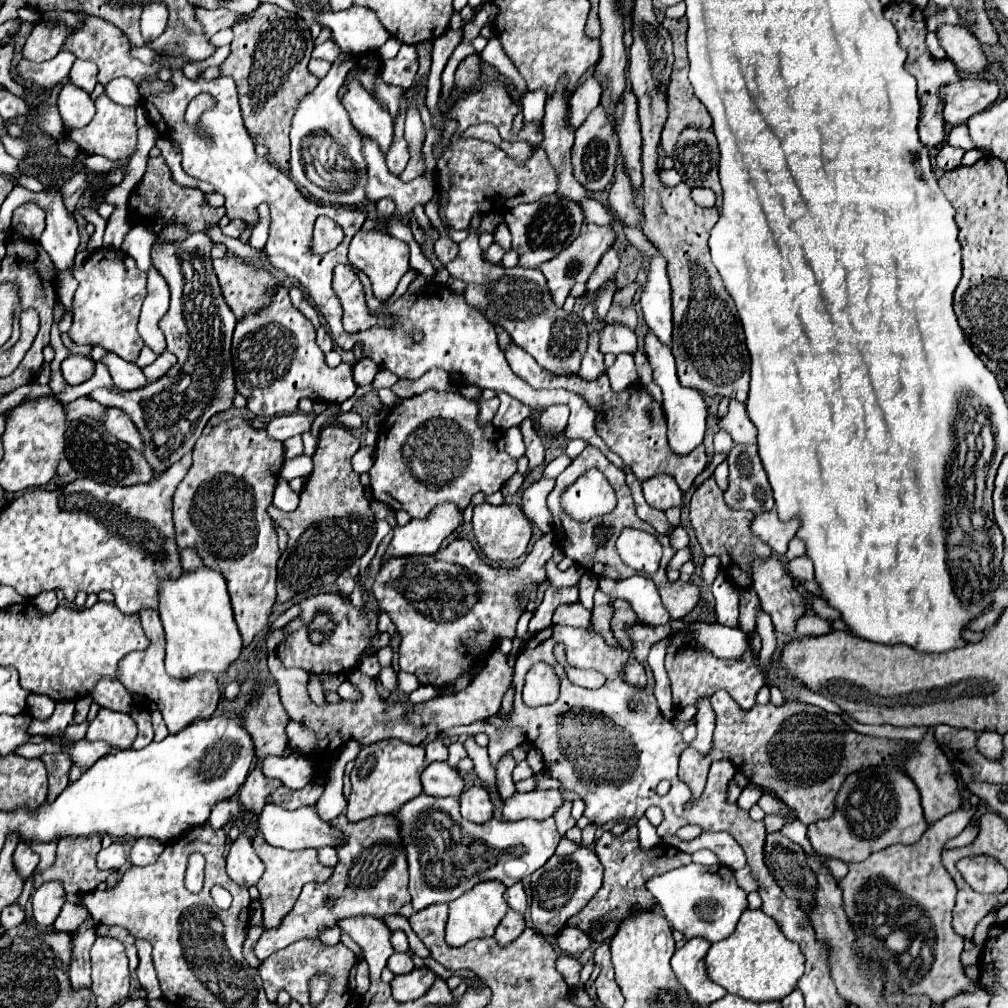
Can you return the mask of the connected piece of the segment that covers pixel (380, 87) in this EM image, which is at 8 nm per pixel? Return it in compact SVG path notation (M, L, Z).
M378 77L374 86L375 97L389 109L393 117L399 113L399 103L401 103L401 89L385 83L381 77Z

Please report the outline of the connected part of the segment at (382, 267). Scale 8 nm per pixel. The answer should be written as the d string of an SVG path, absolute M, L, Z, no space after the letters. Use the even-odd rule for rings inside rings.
M359 231L349 245L349 263L371 279L375 297L385 301L395 293L397 283L409 271L409 247L405 241L399 241L381 231Z

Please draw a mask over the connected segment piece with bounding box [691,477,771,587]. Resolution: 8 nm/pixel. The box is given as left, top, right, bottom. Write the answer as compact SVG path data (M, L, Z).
M713 477L703 481L703 485L691 497L691 525L697 533L703 553L717 555L721 559L721 569L739 587L751 585L751 555L755 553L761 559L771 555L771 547L767 547L767 543L763 543L759 537L751 535L751 529L749 529L751 519L755 519L755 513L727 507L727 503L723 499L723 491L717 487Z

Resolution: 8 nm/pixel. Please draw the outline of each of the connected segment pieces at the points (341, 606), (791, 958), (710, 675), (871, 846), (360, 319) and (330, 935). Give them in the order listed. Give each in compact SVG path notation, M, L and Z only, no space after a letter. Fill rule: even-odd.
M319 593L319 595L313 595L313 597L307 597L299 603L301 607L301 613L299 613L299 619L303 621L303 627L293 631L291 635L285 637L285 641L279 643L277 647L277 655L279 659L283 661L285 667L299 667L299 669L305 669L307 673L333 673L333 675L339 675L339 673L347 673L351 669L357 669L361 659L363 659L363 649L369 649L371 645L371 639L375 635L379 635L379 629L377 629L377 619L379 619L379 613L369 609L369 607L355 607L351 601L343 599L339 593ZM317 611L325 611L331 615L331 621L333 621L333 629L329 635L325 635L325 639L321 643L313 643L309 639L309 623L313 619L313 615Z
M761 909L743 911L735 931L711 945L705 957L707 975L727 989L727 993L739 995L747 1001L781 1001L795 991L797 981L805 971L805 957L799 947L789 941L777 927L777 923Z
M671 633L667 643L665 655L665 669L671 679L671 693L673 693L673 707L679 711L687 705L697 705L699 699L711 697L717 689L729 691L729 695L737 701L741 709L751 709L755 705L755 697L759 689L765 685L765 677L761 669L755 665L755 653L751 643L741 659L717 659L711 651L697 645L691 633Z
M883 765L847 775L839 795L835 797L833 817L809 825L807 837L817 855L855 863L895 843L911 845L927 827L929 823L923 815L921 797L915 783L897 767Z
M337 265L335 277L333 277L333 289L343 305L343 327L349 333L365 331L375 325L390 327L394 323L392 315L375 317L369 313L365 303L365 291L363 285L353 271L351 265Z
M335 926L334 928L324 930L319 935L319 939L327 945L335 945L340 942L341 932L341 928L339 926Z

